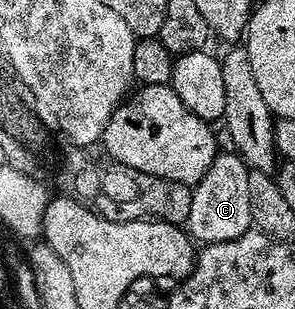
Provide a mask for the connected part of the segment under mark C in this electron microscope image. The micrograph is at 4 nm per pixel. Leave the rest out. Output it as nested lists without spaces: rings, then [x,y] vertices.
[[[235,152],[217,153],[216,158],[206,168],[206,176],[192,187],[190,216],[186,230],[197,243],[218,244],[222,240],[234,240],[247,230],[253,229],[250,216],[249,165]]]

